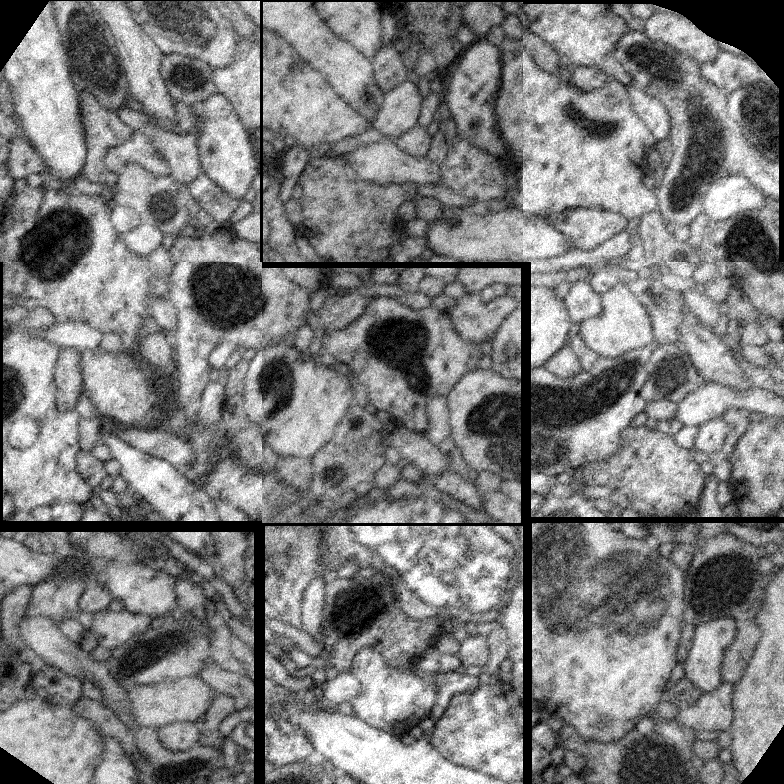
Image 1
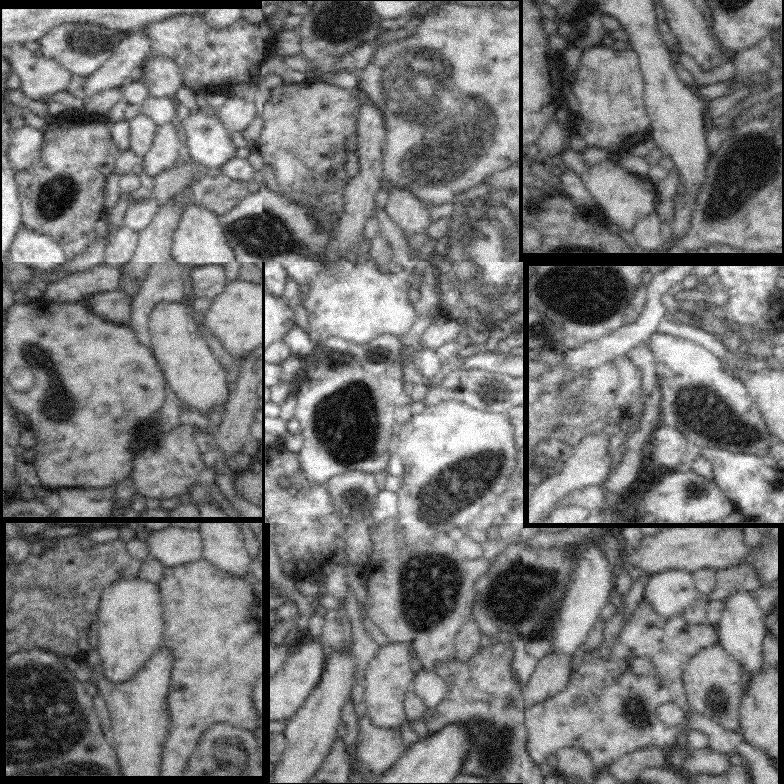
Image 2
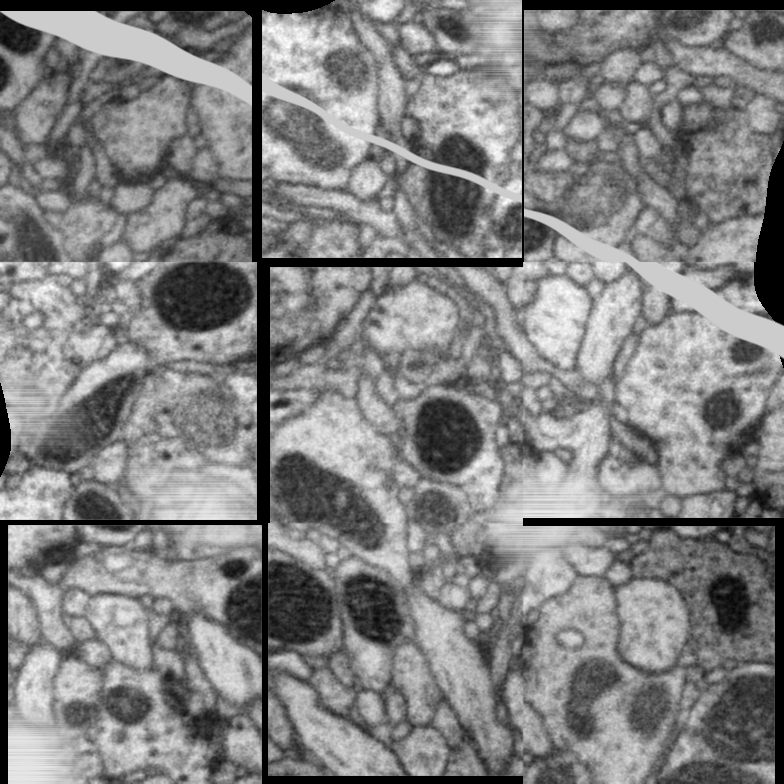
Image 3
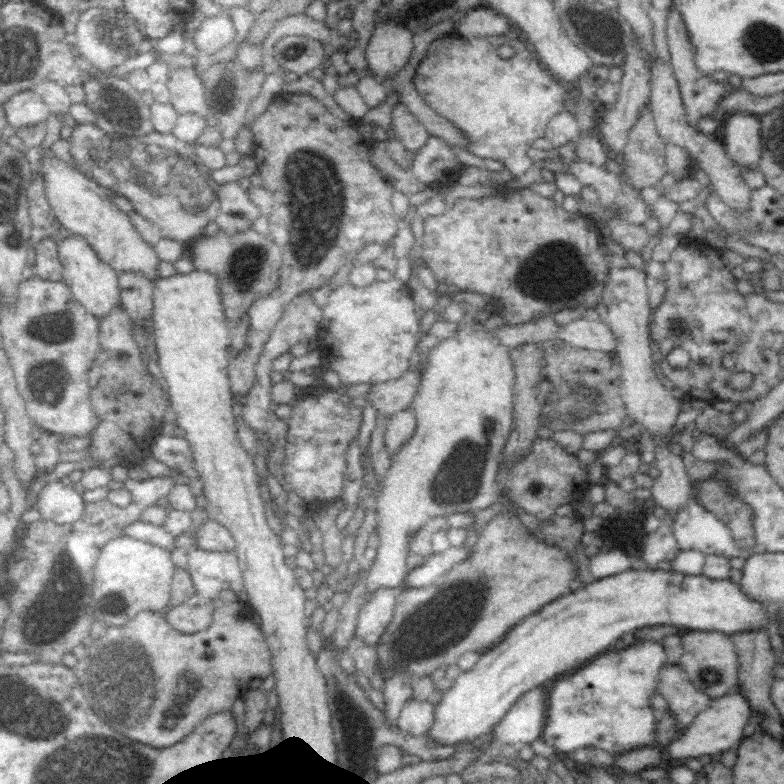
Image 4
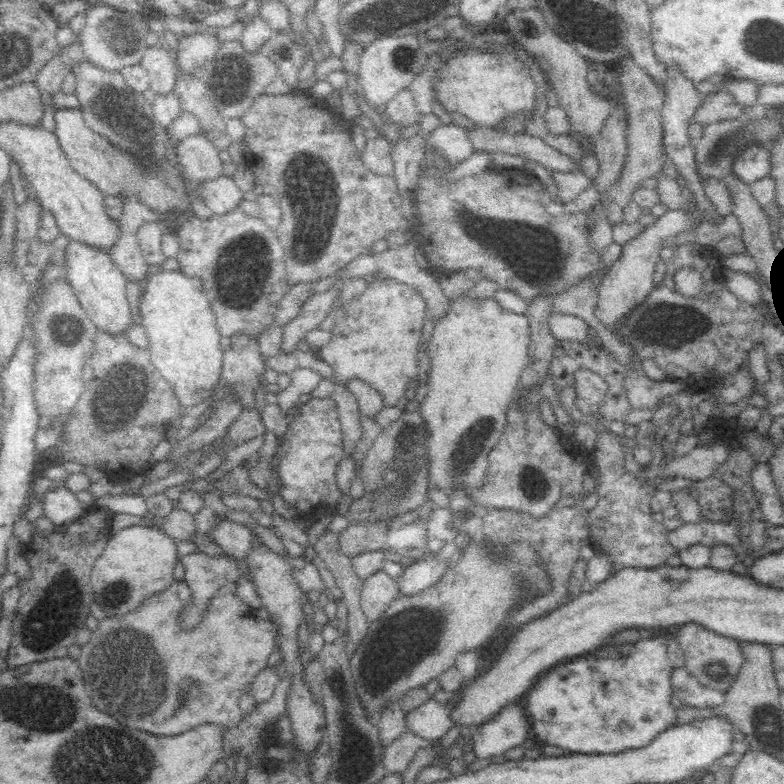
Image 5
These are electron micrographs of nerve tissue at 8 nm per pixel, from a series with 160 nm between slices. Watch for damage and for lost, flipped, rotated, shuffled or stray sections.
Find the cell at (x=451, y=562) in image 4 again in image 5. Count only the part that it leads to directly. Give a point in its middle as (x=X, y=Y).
(x=421, y=576)

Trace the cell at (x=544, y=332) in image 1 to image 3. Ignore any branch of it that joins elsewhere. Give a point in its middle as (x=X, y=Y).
(x=555, y=323)

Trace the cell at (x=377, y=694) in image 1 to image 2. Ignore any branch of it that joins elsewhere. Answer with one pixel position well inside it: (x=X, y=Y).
(x=625, y=197)

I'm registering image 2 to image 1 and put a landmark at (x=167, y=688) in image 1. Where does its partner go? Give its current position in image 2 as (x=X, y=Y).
(x=759, y=400)

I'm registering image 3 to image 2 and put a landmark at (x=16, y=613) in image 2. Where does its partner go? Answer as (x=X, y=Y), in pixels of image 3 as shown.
(x=767, y=619)

